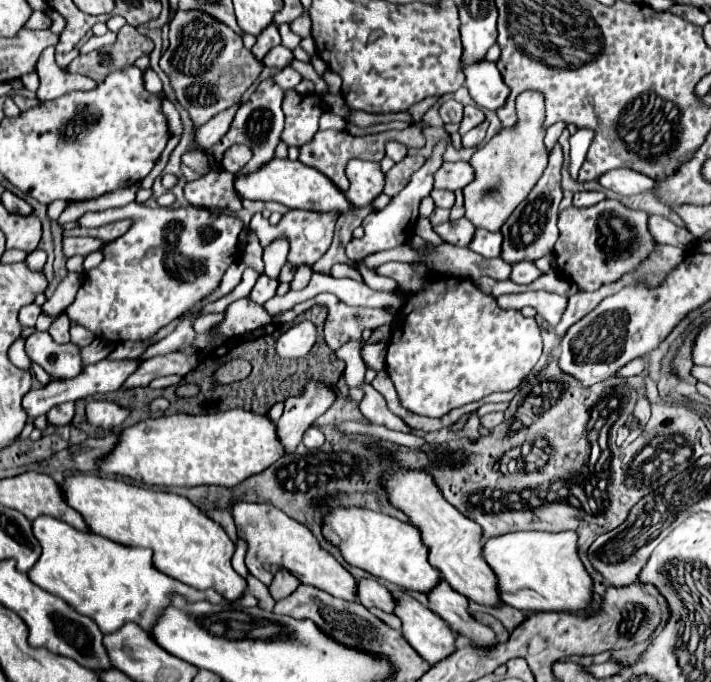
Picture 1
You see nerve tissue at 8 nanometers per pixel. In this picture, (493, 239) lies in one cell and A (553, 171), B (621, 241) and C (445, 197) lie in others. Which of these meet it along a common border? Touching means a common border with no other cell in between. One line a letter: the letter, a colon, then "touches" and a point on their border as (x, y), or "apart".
A: touches (502, 242)
B: apart
C: apart

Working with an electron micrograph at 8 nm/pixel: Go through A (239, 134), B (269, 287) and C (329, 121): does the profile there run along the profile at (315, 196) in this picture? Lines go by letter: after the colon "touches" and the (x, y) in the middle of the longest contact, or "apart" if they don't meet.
A: touches (256, 169)
B: apart
C: apart

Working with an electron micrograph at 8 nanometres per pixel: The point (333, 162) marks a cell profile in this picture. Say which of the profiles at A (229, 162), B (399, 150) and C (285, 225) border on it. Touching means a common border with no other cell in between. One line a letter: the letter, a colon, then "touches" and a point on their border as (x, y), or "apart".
A: apart
B: touches (395, 141)
C: apart

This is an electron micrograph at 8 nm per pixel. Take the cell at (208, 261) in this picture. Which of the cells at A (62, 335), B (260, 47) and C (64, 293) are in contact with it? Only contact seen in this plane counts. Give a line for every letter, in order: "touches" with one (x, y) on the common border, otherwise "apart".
A: touches (67, 316)
B: apart
C: touches (75, 294)

